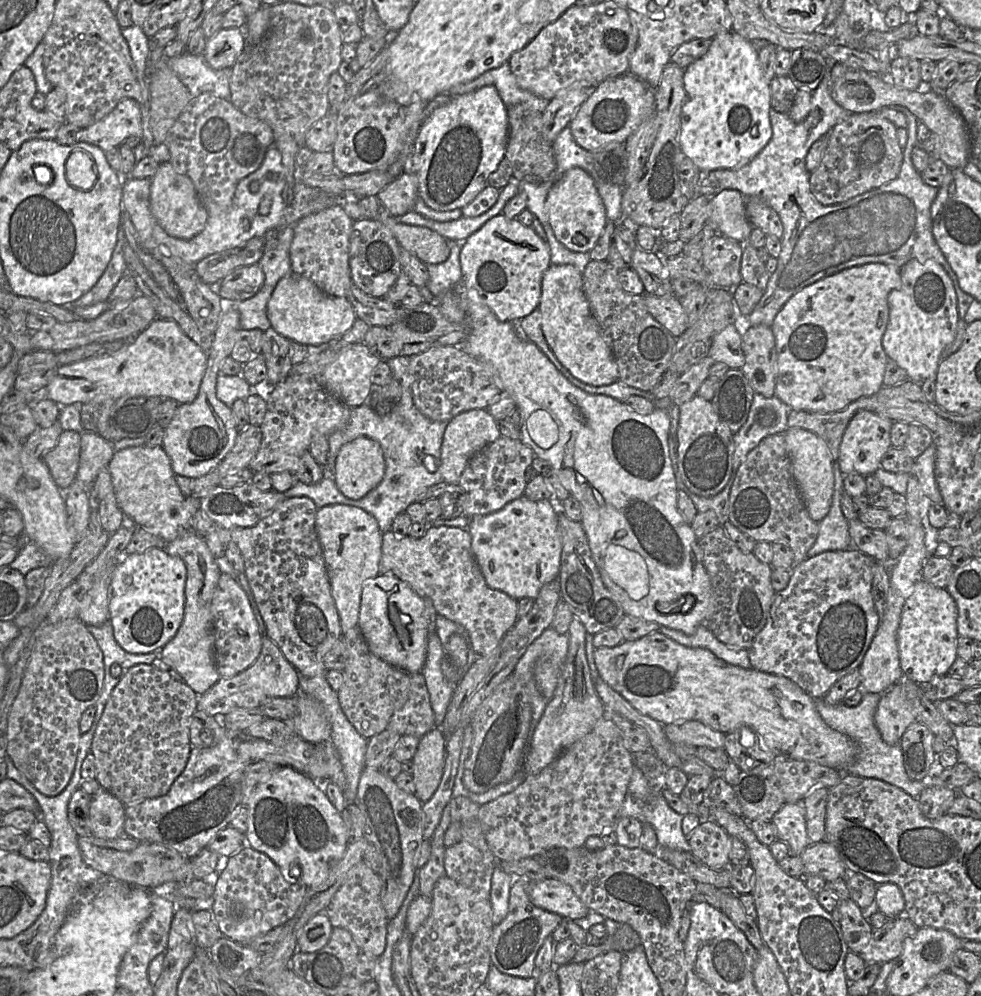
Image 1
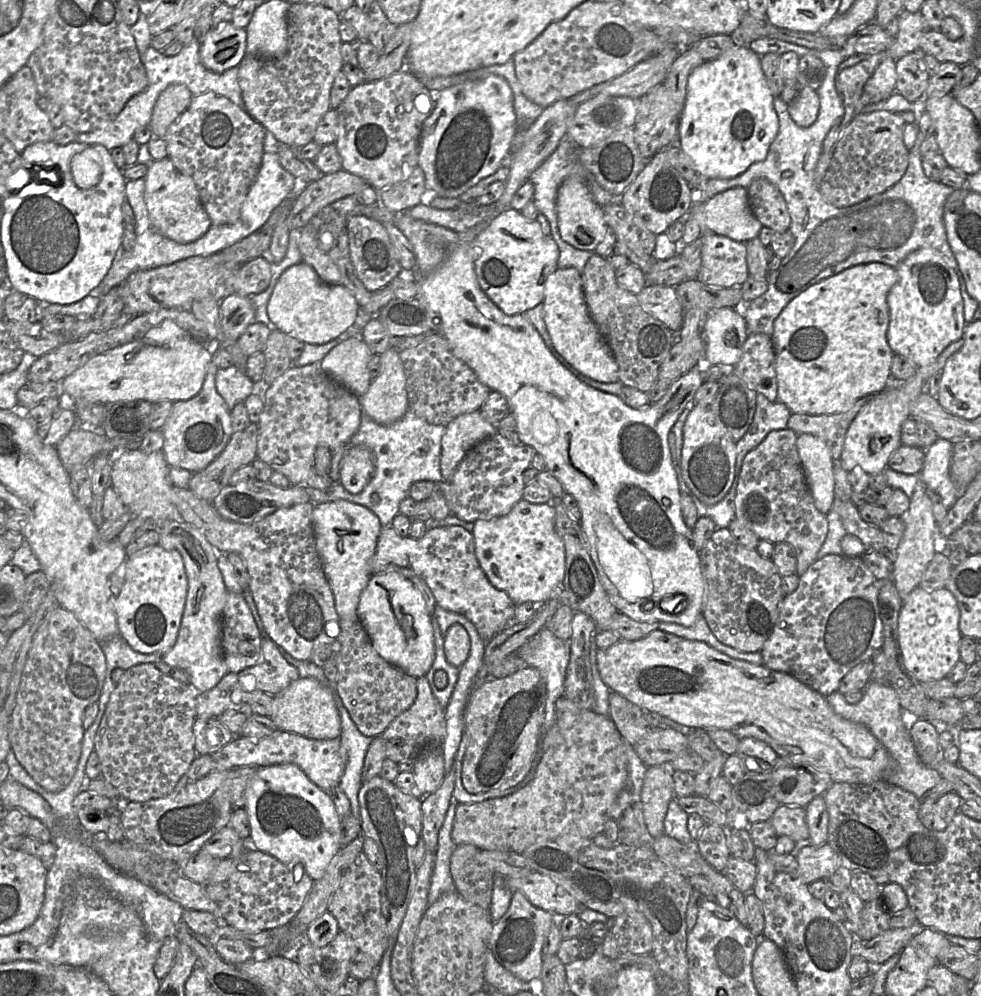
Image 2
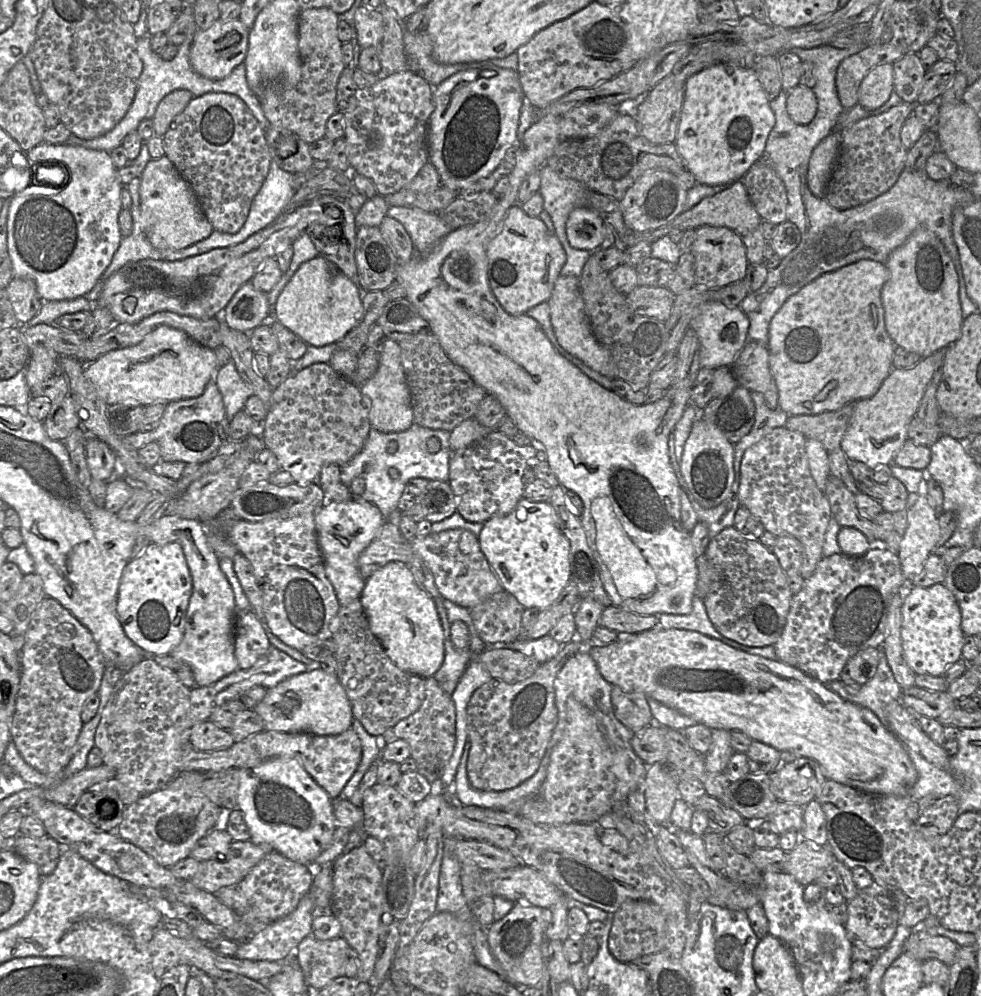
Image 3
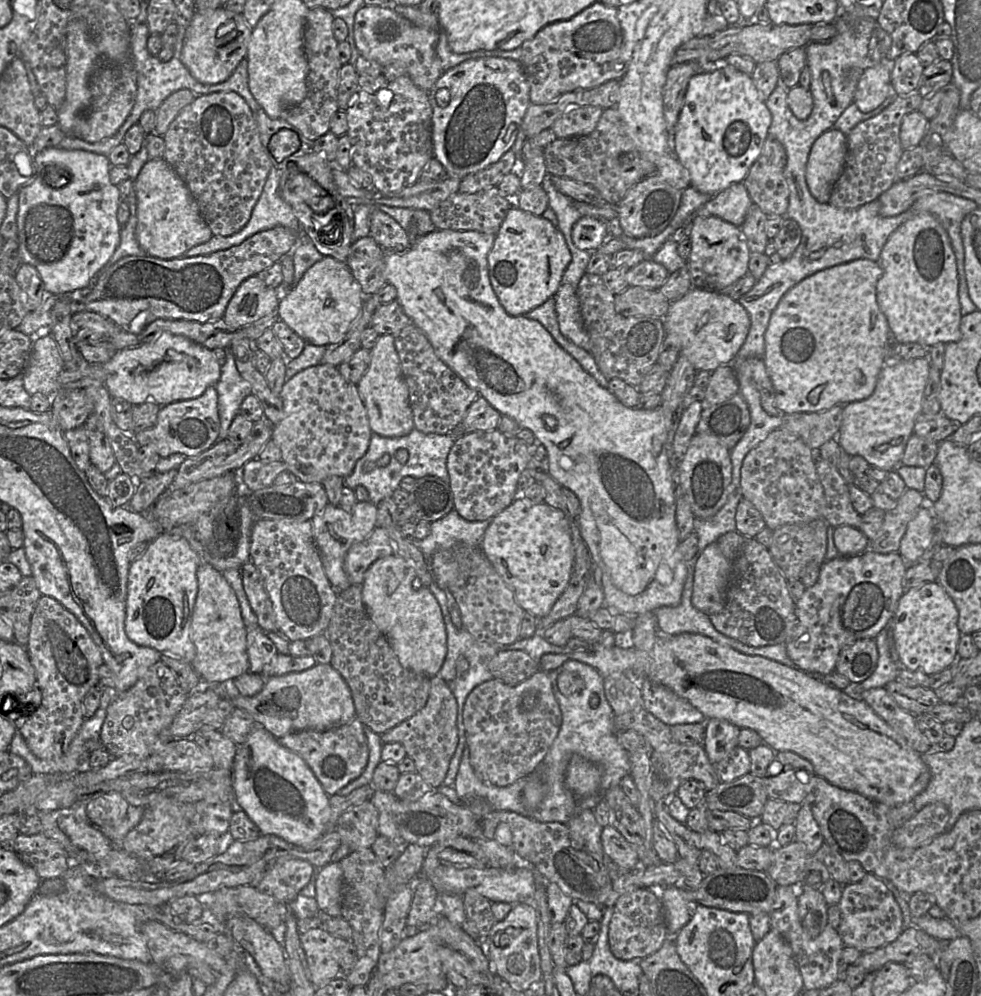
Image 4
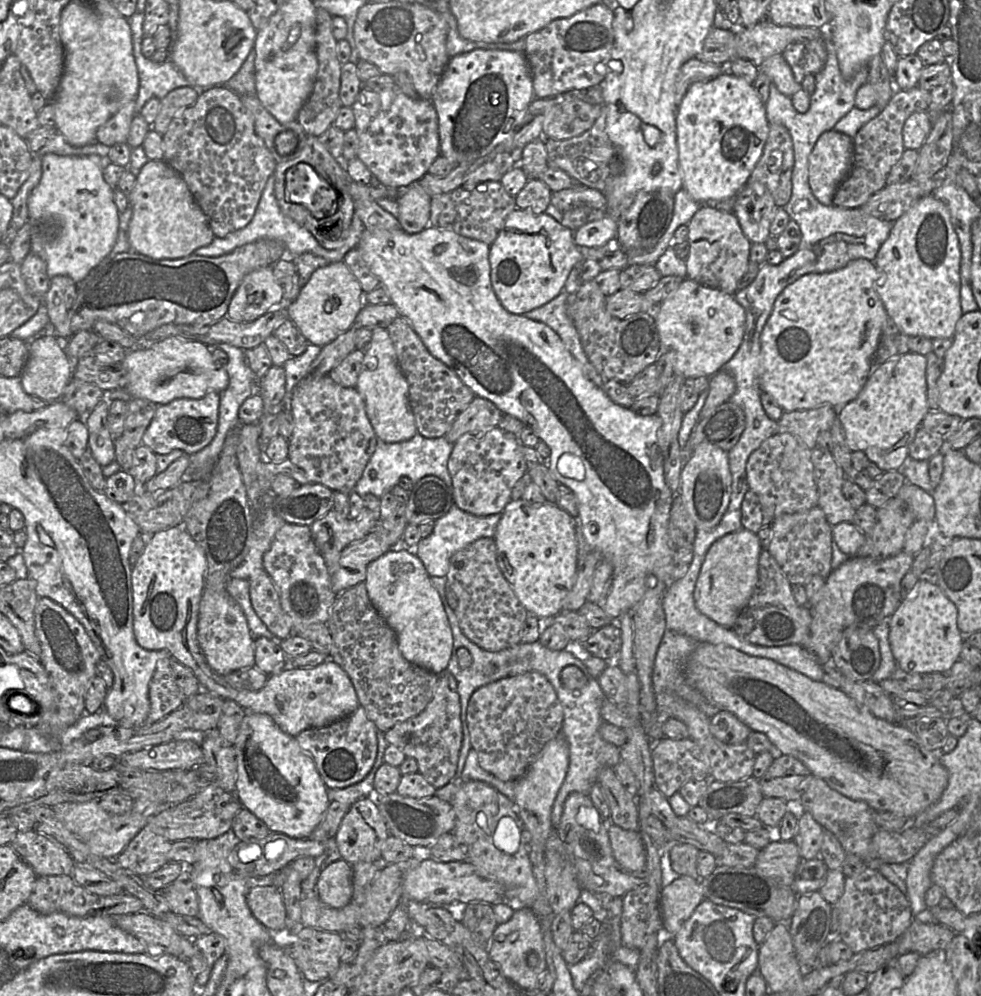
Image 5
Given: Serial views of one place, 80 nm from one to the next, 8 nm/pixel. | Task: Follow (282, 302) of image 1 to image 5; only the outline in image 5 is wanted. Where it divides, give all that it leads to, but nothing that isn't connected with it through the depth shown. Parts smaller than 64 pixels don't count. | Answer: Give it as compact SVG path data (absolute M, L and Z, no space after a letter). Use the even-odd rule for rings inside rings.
M340 261L316 269L307 284L300 289L298 298L294 302L285 304L285 312L310 344L323 347L355 325L356 317L364 305L364 292L359 281L346 264Z

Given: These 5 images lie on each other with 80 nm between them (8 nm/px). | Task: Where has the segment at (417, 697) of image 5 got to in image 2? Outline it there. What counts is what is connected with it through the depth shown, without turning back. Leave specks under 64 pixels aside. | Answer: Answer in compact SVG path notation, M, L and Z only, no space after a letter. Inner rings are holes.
M358 616L339 619L338 625L340 654L336 663L338 676L334 691L364 736L381 736L389 724L414 703L417 678L391 665L377 653Z

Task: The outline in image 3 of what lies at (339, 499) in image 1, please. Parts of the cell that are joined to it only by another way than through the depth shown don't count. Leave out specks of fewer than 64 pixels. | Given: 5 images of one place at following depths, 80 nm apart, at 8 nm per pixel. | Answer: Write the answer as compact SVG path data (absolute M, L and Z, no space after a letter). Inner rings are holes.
M415 422L408 430L393 433L381 432L371 426L361 452L341 467L340 482L350 487L355 478L362 477L365 480L365 491L353 499L359 498L375 505L386 519L397 509L398 501L410 479L425 478L449 482L449 462L452 455L450 432L426 428ZM430 438L440 441L440 449L436 453L427 450L426 443Z

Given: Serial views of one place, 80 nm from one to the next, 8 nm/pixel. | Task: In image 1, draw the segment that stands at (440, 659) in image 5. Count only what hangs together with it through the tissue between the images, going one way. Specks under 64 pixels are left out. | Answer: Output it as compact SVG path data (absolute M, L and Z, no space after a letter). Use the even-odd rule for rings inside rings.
M380 573L363 584L357 627L377 657L408 674L420 673L428 648L423 611L423 598L407 583L393 574Z

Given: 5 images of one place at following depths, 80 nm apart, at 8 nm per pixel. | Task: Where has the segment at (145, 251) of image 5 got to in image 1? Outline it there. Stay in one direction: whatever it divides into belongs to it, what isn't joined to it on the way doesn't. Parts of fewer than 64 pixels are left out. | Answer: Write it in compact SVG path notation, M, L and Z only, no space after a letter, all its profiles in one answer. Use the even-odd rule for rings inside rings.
M170 161L160 163L151 178L150 209L163 230L179 239L191 239L199 234L209 217L191 179L176 172Z

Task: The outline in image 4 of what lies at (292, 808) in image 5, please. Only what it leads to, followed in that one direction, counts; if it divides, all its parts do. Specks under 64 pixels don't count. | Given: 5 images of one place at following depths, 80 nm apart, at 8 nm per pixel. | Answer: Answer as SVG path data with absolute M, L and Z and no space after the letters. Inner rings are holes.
M257 725L246 741L237 746L232 767L234 804L244 810L258 826L261 835L275 835L295 846L306 846L329 830L331 815L329 795L308 764L295 752L282 746L278 739Z

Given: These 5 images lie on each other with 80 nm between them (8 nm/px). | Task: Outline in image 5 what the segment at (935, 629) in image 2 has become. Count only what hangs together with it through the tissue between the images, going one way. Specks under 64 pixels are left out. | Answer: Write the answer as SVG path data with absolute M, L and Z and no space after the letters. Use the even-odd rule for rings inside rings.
M920 577L914 593L901 601L890 619L889 642L897 666L907 673L946 673L960 659L964 635L958 628L958 610L941 588Z

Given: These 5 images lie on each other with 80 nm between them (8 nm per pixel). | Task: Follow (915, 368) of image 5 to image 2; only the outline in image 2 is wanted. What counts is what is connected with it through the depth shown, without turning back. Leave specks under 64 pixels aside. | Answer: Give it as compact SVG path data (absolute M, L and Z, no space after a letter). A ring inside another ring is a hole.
M963 338L949 344L937 359L928 366L919 367L915 374L904 382L890 380L889 385L874 395L857 413L850 423L841 452L839 463L849 472L854 467L860 467L868 475L884 472L892 453L900 447L901 427L910 418L910 404L926 391L926 383L935 373L941 372L946 360L963 345Z

